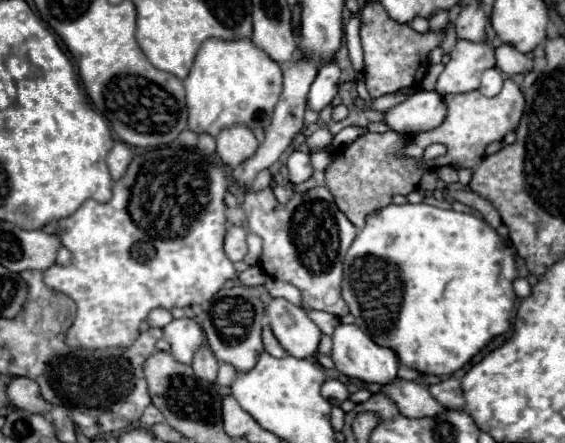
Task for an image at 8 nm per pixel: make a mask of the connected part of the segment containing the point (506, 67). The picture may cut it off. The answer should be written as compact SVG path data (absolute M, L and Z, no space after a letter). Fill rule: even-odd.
M503 44L495 50L495 56L497 56L497 68L507 74L507 76L513 76L513 74L527 74L535 68L535 62L521 54L519 50L515 50L513 46L509 44Z

